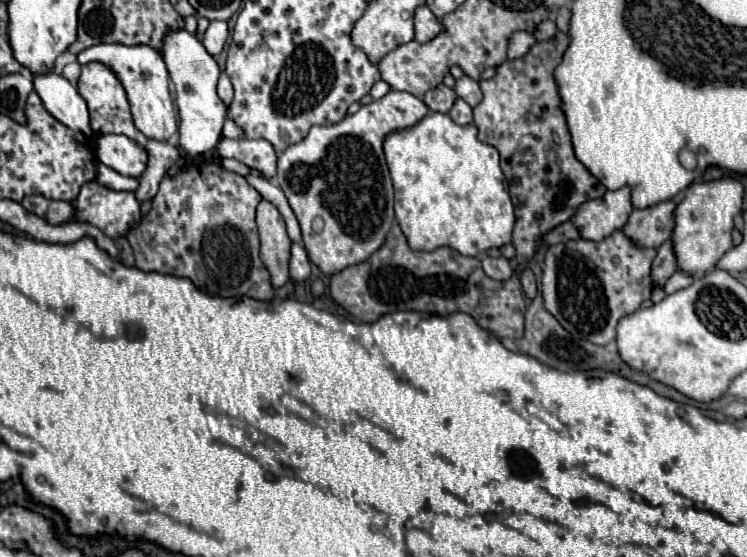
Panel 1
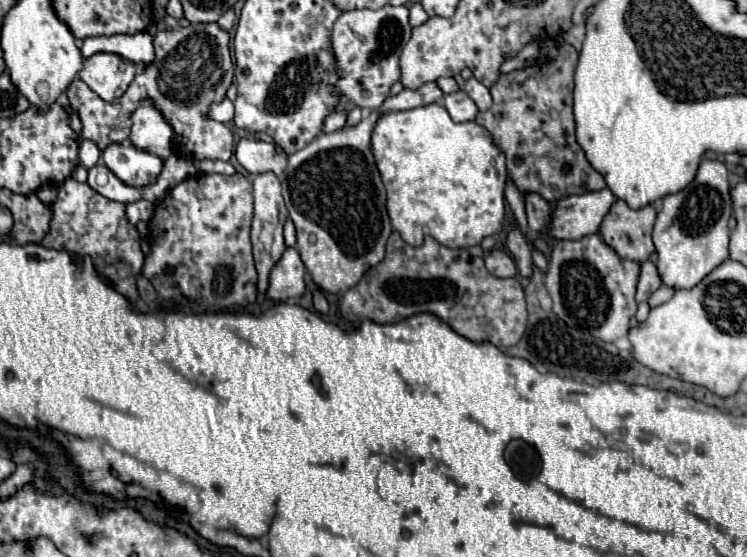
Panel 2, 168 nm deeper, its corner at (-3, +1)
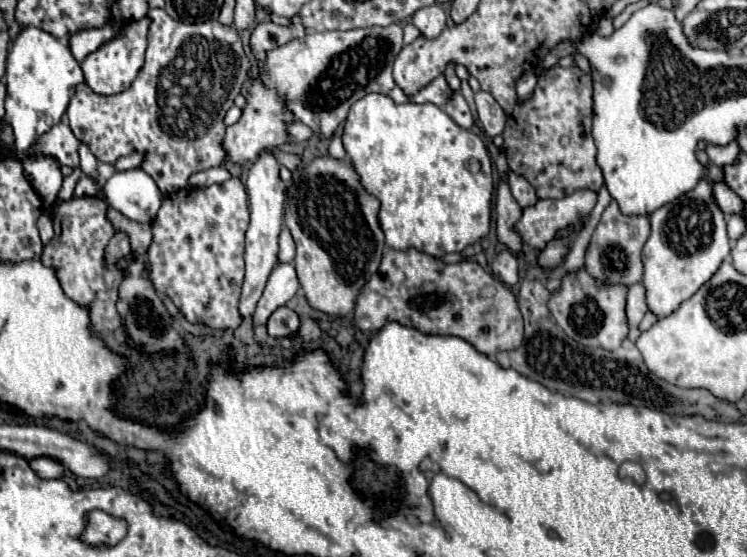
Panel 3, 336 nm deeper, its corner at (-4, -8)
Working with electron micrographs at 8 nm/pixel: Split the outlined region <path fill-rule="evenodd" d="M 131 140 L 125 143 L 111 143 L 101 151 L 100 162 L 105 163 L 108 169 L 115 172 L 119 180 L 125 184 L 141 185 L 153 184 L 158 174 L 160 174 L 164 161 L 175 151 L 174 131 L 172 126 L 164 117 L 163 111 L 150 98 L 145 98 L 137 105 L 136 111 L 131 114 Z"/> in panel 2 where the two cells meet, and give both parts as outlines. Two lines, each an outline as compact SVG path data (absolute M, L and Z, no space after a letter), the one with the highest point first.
M145 98L131 114L130 143L169 158L175 151L174 131L163 111L150 98Z
M130 142L111 143L101 151L100 159L108 169L115 172L119 180L137 187L153 184L163 168L164 161L162 156Z

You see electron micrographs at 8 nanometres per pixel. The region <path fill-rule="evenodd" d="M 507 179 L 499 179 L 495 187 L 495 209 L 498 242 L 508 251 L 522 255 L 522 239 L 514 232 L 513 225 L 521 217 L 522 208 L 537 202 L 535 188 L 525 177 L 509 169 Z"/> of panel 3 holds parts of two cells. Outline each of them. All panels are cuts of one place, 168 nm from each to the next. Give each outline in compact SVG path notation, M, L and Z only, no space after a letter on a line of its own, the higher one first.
M511 169L507 171L506 177L511 194L513 194L515 201L519 203L521 208L534 205L534 202L537 202L538 197L536 195L535 188L529 184L529 181L526 181L525 177L514 173Z
M499 179L495 187L495 209L498 242L508 251L522 255L522 239L514 232L513 225L521 217L522 208L515 201L507 180Z

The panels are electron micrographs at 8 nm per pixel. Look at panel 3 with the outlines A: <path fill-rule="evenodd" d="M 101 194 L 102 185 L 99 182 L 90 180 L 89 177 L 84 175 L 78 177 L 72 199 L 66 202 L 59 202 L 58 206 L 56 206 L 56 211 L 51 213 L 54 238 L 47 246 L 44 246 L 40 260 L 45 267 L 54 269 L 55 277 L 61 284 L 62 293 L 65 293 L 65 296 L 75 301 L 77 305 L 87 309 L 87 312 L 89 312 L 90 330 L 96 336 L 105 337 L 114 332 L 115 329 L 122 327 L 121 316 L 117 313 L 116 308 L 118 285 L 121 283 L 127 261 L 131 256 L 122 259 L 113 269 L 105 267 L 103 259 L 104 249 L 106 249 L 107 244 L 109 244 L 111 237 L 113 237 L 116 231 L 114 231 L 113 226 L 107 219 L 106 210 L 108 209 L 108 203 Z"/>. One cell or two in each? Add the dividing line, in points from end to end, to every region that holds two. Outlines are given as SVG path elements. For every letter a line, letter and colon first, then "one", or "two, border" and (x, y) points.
A: two, border (100, 195), (86, 196), (73, 196)

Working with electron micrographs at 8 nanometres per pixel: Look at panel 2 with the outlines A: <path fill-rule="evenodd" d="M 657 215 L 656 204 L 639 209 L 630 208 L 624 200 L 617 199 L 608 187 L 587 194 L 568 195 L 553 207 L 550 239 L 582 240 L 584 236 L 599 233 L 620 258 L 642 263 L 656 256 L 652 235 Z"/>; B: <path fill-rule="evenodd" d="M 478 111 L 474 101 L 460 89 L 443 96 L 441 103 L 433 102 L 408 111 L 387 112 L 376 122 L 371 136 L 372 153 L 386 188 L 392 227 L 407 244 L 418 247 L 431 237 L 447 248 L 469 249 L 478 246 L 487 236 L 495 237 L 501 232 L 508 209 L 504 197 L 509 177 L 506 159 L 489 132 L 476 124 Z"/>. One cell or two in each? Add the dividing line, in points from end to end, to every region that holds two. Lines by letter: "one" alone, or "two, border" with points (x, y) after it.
A: two, border (617, 199), (603, 217), (599, 226), (599, 232)
B: two, border (442, 102), (453, 120), (458, 122), (474, 121)

